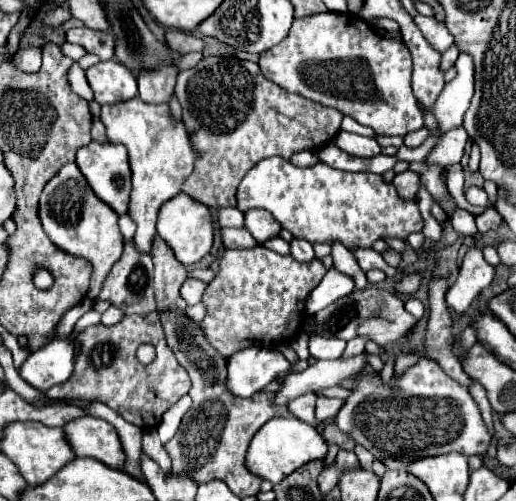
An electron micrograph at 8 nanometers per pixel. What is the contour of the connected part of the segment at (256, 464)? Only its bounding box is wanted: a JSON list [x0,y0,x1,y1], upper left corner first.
[246,416,328,484]

